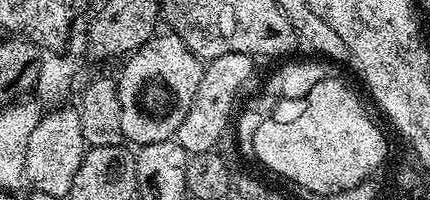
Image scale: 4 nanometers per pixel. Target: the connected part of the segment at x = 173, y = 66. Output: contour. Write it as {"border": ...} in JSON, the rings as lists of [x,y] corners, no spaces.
{"border":[[[155,34],[142,48],[132,53],[124,61],[126,64],[121,76],[116,77],[119,119],[123,124],[125,140],[133,146],[174,139],[179,122],[183,122],[191,102],[195,100],[195,90],[199,90],[202,61],[187,50],[178,36],[161,35]]]}

